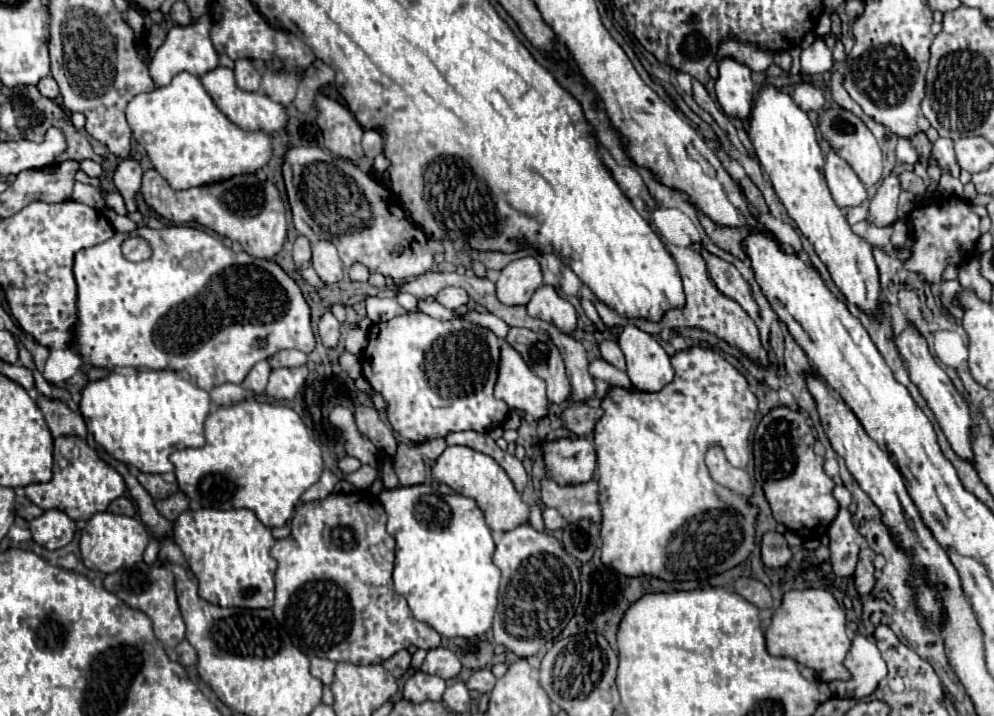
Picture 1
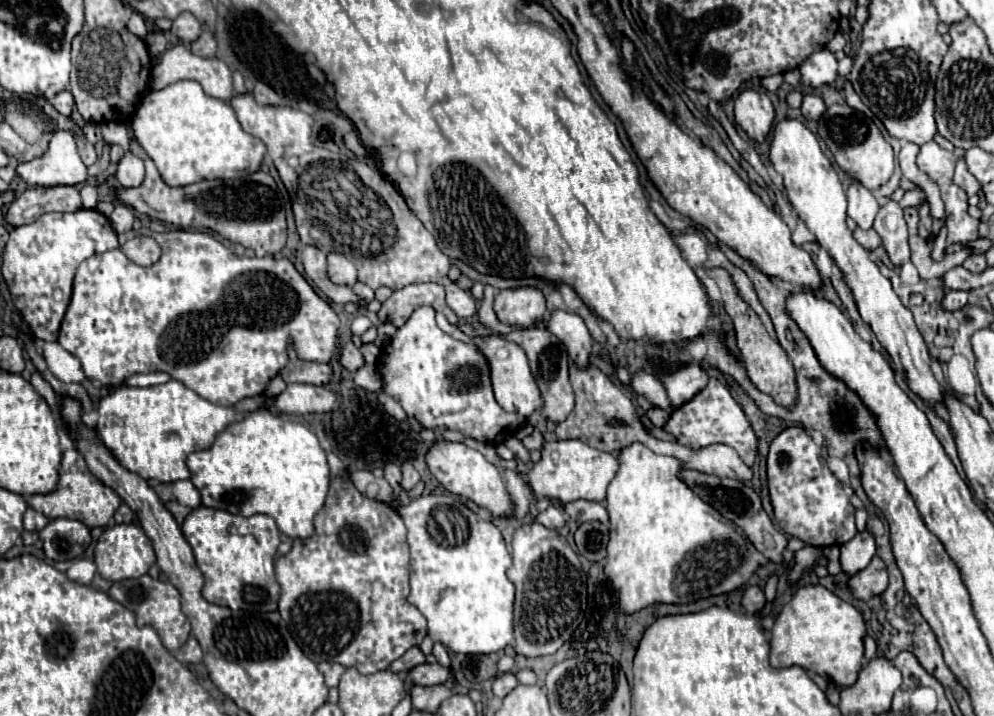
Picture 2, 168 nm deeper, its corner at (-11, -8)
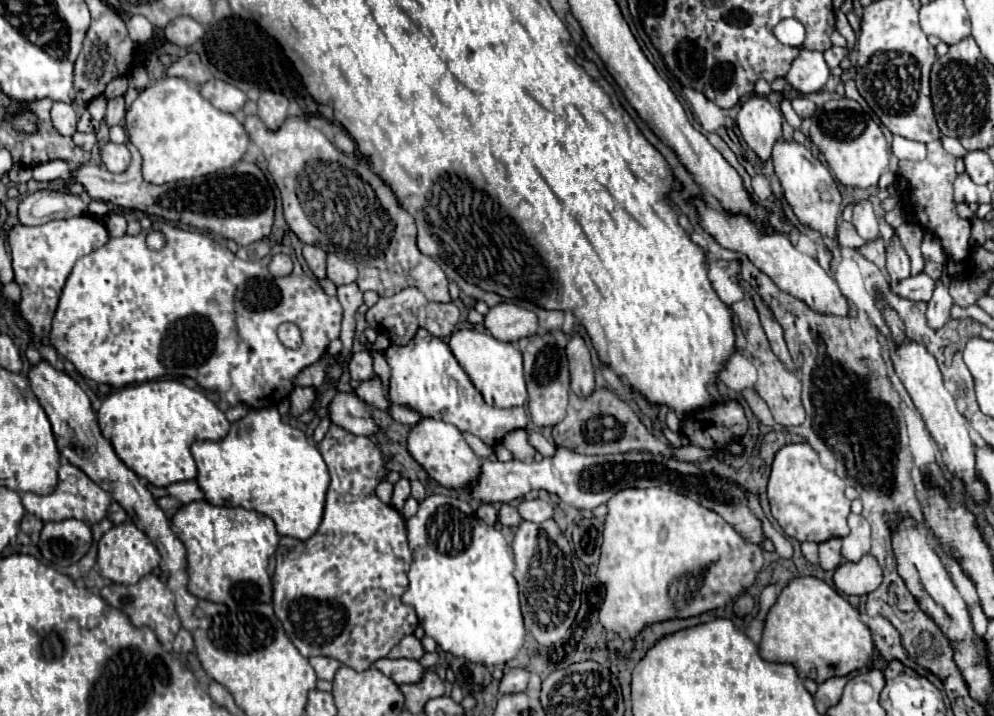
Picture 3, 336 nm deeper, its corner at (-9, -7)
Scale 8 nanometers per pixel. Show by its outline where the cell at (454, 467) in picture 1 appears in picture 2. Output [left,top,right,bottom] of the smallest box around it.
[426,441,514,517]

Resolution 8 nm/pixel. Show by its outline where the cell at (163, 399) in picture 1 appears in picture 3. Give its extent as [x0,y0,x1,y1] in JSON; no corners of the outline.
[98,380,230,486]

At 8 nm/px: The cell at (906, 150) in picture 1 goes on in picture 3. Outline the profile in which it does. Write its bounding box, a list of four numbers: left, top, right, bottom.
[892,136,926,160]

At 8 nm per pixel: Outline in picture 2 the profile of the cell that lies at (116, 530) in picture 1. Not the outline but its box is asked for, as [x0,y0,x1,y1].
[94,523,156,581]

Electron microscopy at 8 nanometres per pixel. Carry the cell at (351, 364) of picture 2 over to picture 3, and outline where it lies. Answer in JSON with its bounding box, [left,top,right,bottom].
[348,350,376,382]

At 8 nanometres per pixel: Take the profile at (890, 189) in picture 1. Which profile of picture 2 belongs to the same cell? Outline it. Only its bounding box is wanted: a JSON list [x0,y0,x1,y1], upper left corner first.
[874,199,910,265]

